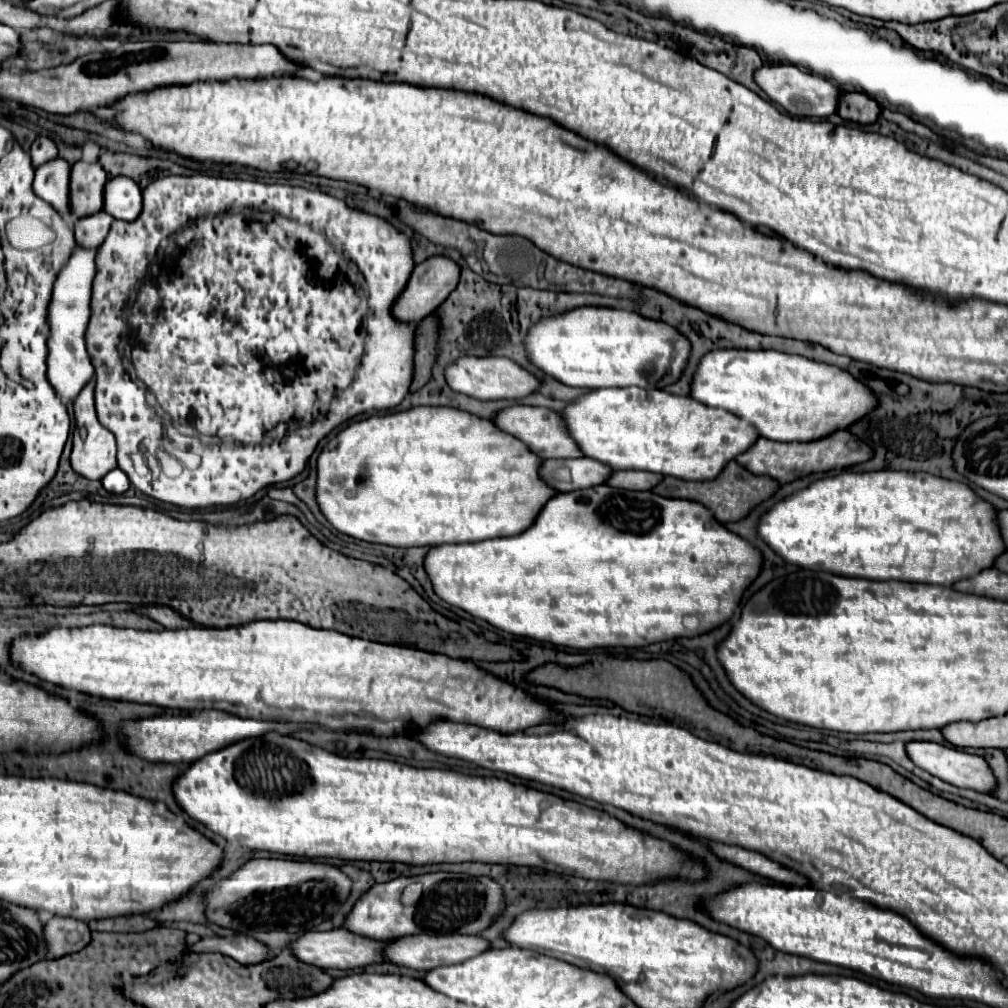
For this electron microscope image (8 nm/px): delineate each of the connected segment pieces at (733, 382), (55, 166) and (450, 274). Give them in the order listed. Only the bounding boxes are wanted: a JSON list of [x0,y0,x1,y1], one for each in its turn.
[[690,349,878,441],[34,157,70,215],[394,255,460,323]]

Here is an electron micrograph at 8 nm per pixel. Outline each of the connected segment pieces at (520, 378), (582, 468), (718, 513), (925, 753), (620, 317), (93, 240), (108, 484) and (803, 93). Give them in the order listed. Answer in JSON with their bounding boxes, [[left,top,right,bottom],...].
[[446,357,540,401],[542,457,612,491],[654,461,780,523],[906,741,996,795],[526,307,692,389],[74,211,114,249],[102,467,130,493],[754,65,840,117]]

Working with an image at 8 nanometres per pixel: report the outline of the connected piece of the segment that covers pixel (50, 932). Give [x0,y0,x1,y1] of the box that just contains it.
[46,917,92,957]

